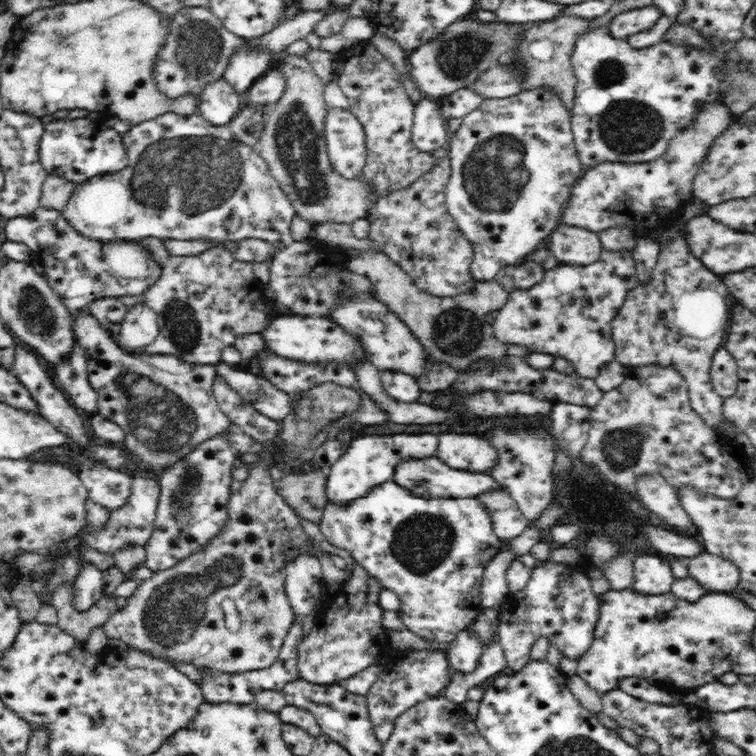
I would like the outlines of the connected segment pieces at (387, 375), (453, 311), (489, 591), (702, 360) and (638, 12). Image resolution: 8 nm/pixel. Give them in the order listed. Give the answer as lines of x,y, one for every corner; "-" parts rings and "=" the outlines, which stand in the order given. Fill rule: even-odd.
381,371
382,387
394,400
401,403
418,403
424,392
416,378
400,371
=
368,249
361,252
360,250
349,250
350,259
348,260
348,268
352,273
360,274
368,279
374,286
374,295
381,300
382,303
388,306
399,317
411,331
416,335
416,338
425,346
427,354
440,362
449,364
456,371
468,370
468,366
473,361
489,360
494,364
498,364
498,360
502,360
506,354
506,345
501,343
495,336
493,326
490,326
485,317
494,311
500,311
504,308
504,304
508,302
509,292
504,290
500,284
495,281
485,281
475,286
473,291
459,294
451,297
436,297
424,291
420,291
412,281
410,276
406,275
404,270
400,269
396,263
389,260
384,254
=
504,542
501,551
494,556
483,572
480,586
480,604
484,609
499,608
509,594
506,582
506,568
516,557
510,553
508,542
=
661,230
654,232
651,239
659,243
659,256
656,268
652,272
652,280
648,286
637,284
628,292
623,308
620,308
611,323
615,361
625,367
659,364
680,372
688,384
692,408
703,417
708,427
723,434
721,422
726,420
723,409
724,399
712,387
710,369
714,353
724,342
724,334
733,309
730,305
729,292
720,277
707,270
691,254
684,237
665,236
664,230
=
649,6
617,14
609,24
609,32
613,38
625,39
630,34
650,30
663,12
657,6

